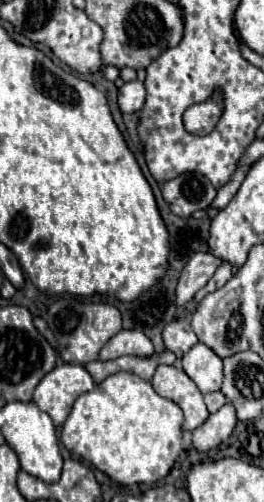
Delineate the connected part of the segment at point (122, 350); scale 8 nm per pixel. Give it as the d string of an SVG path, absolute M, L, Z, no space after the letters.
M123 329L101 349L101 361L111 361L121 355L153 355L153 343L141 331Z

